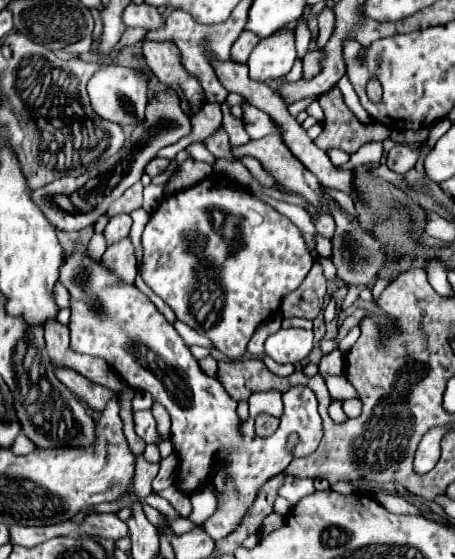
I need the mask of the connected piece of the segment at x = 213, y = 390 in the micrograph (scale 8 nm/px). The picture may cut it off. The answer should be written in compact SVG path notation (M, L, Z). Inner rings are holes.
M78 248L68 260L64 260L62 270L60 270L60 282L68 288L70 298L72 298L72 318L68 324L72 350L80 352L80 354L104 358L130 384L130 388L134 388L134 390L142 388L142 390L150 392L168 410L170 420L172 420L170 442L180 460L176 486L184 494L192 494L192 490L200 490L208 484L210 470L216 464L224 464L226 488L224 488L224 492L216 494L216 502L218 502L216 512L208 520L204 520L204 524L200 524L200 528L208 536L212 536L214 542L226 538L228 534L232 534L238 528L238 524L242 522L242 518L254 504L256 494L262 484L266 484L276 474L284 472L294 456L308 456L318 448L320 438L322 438L322 418L318 414L318 398L308 386L292 386L288 392L284 392L284 416L280 418L280 426L272 436L248 438L240 432L242 422L236 414L236 400L232 400L232 396L228 396L228 392L224 392L224 386L218 380L214 380L202 372L202 368L190 354L188 346L184 344L182 336L176 332L176 328L172 324L166 322L166 318L156 310L156 306L148 300L146 294L142 294L136 286L128 286L128 284L120 282L114 274L106 272L102 268L102 264L92 262L86 256L86 248ZM290 432L296 432L300 436L300 444L292 452L286 450L286 438ZM222 452L226 454L224 460L220 460Z

